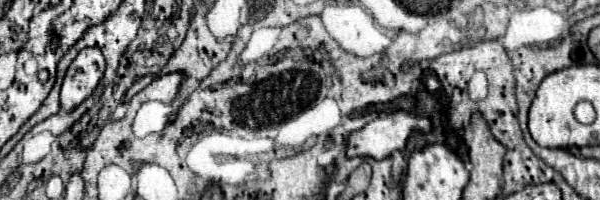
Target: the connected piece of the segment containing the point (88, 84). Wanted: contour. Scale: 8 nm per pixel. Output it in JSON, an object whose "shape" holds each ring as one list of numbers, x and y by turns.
{"shape":[[97,47,83,49,69,65,67,75,63,79,61,109,73,111,79,103,83,103,97,87,103,71,105,71,105,57,101,55,101,51,97,51]]}

